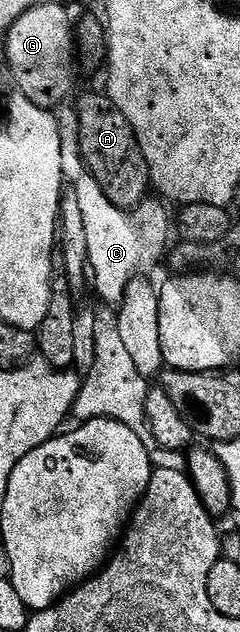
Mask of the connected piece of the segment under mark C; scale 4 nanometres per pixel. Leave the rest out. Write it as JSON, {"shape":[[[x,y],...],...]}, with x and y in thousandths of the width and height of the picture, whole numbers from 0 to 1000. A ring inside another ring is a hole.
{"shape":[[[258,165],[225,179],[242,190],[246,222],[258,226],[267,285],[279,293],[308,296],[308,305],[325,310],[325,326],[342,334],[342,348],[358,348],[367,419],[379,438],[392,441],[392,456],[400,453],[417,460],[425,476],[492,481],[517,473],[517,464],[550,448],[550,441],[596,429],[583,426],[613,415],[642,413],[667,400],[671,403],[688,400],[704,388],[700,332],[675,321],[633,320],[638,316],[592,318],[546,332],[513,332],[471,323],[442,310],[442,304],[425,304],[396,282],[363,274],[363,263],[338,245],[338,210],[313,169]],[[683,388],[692,388],[688,396]]]}

